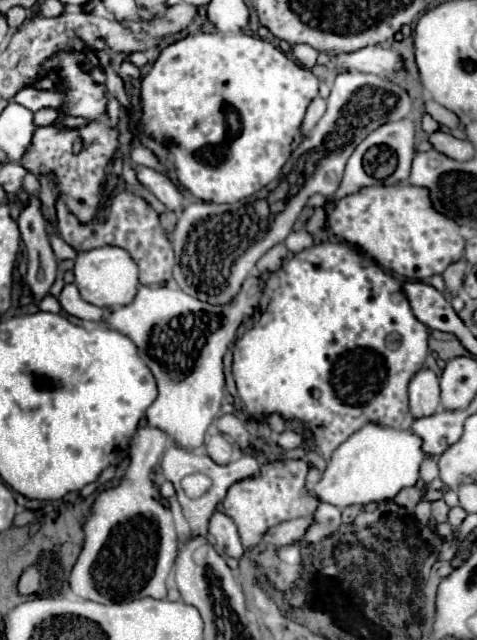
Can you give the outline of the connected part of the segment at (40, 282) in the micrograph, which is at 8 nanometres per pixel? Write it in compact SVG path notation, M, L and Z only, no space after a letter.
M29 194L27 204L23 206L19 218L17 218L21 238L29 252L29 266L27 266L27 286L31 294L41 300L49 294L49 288L53 286L57 272L59 272L59 260L55 258L47 232L45 232L45 216L41 212L41 200L39 196Z

